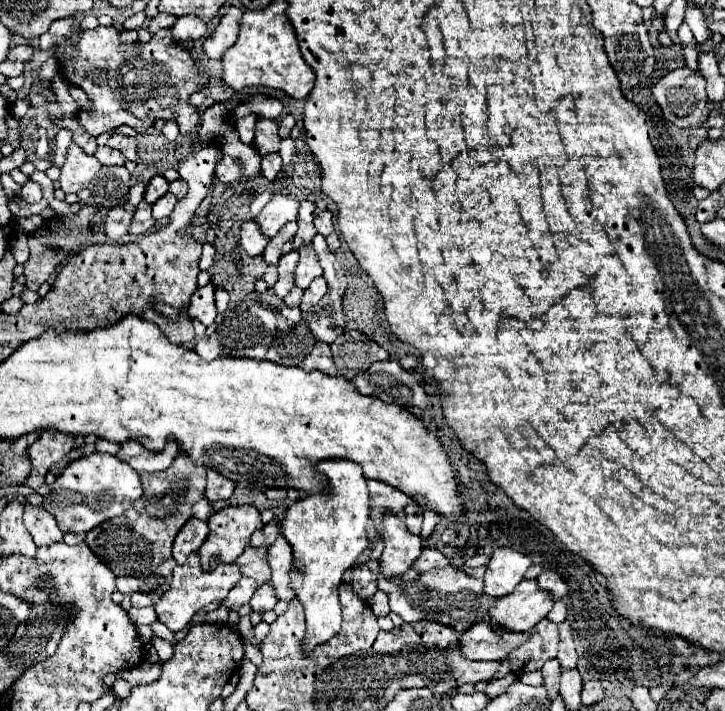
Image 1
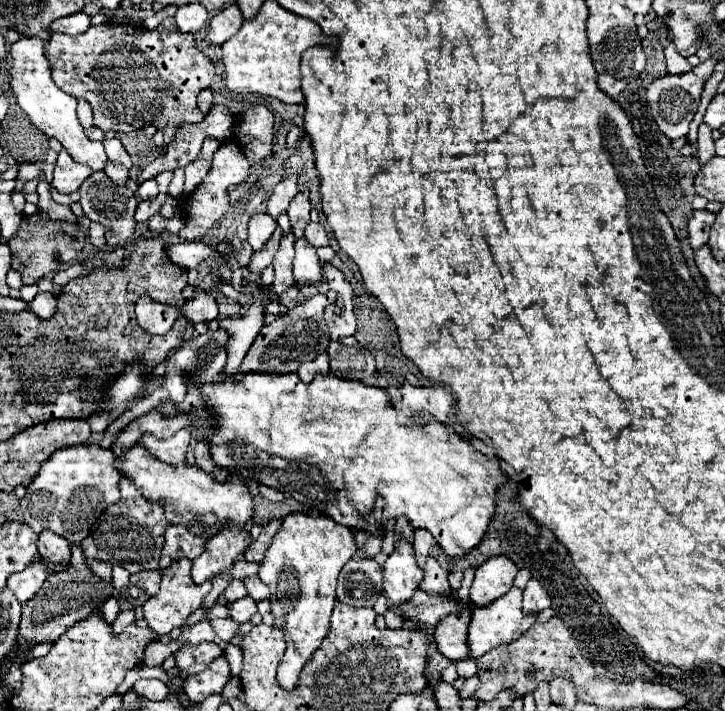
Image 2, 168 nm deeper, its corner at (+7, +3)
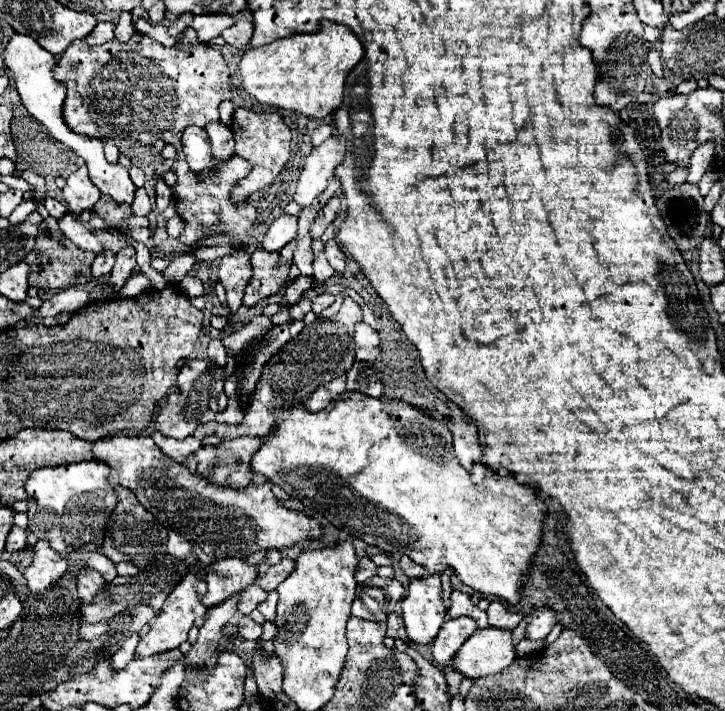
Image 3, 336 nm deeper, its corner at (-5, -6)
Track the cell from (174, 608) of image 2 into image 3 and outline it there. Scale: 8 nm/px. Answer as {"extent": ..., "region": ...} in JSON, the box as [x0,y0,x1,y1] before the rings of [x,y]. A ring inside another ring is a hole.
{"extent":[136,572,208,656],"region":[[[188,572],[176,586],[174,590],[168,594],[162,610],[156,614],[156,620],[150,628],[150,632],[140,640],[138,648],[136,648],[136,656],[152,656],[152,654],[160,654],[164,650],[170,648],[178,648],[182,642],[188,640],[188,630],[194,626],[194,620],[198,616],[204,616],[208,612],[208,608],[202,604],[202,594],[206,592],[206,580]]]}

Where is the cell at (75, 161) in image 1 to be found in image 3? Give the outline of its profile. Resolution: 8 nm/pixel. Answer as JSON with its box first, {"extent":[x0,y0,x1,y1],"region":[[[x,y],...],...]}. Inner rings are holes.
{"extent":[62,166,100,214],"region":[[[80,166],[76,172],[72,172],[66,180],[66,186],[62,190],[62,198],[68,204],[68,210],[72,214],[82,214],[84,210],[90,210],[96,200],[100,198],[100,190],[92,184],[88,178],[88,168]]]}

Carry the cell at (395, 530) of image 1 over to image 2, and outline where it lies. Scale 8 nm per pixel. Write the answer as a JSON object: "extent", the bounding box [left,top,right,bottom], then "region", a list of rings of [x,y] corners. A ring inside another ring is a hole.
{"extent":[384,541,422,605],"region":[[[400,541],[396,551],[384,563],[384,593],[396,605],[412,599],[412,593],[420,587],[422,569],[414,559],[414,549],[408,541]]]}

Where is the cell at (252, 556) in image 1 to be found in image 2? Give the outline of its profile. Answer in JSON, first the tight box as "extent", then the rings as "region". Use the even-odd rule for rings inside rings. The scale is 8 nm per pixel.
{"extent":[244,577,270,601],"region":[[[248,577],[248,579],[244,579],[244,585],[246,585],[248,595],[250,595],[252,599],[264,601],[264,599],[268,599],[268,595],[270,595],[268,587],[266,587],[258,577]]]}

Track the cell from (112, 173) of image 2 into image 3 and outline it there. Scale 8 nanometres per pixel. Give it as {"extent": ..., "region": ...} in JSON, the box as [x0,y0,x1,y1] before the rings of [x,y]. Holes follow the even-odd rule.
{"extent":[132,188,152,216],"region":[[[136,188],[136,196],[134,196],[134,202],[132,202],[132,210],[136,216],[148,216],[148,212],[152,210],[150,206],[150,198],[146,194],[144,188]]]}

